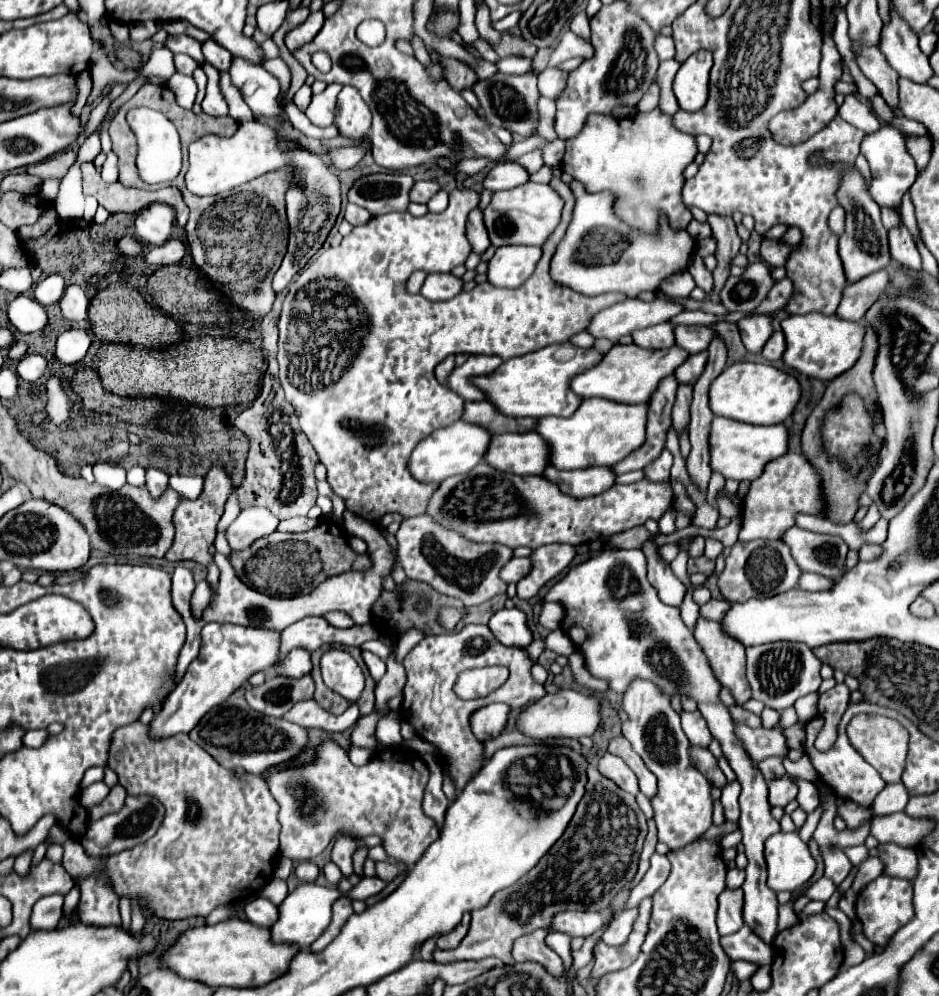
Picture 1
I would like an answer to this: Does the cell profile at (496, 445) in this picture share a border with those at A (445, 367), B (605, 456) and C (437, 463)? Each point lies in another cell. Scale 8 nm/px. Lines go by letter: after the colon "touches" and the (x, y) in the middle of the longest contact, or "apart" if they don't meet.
A: apart
B: touches (547, 444)
C: touches (488, 447)

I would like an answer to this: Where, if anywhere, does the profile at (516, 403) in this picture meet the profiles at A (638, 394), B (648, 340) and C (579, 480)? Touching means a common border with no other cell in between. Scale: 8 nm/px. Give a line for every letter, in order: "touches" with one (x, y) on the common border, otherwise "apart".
A: touches (581, 373)
B: apart
C: apart

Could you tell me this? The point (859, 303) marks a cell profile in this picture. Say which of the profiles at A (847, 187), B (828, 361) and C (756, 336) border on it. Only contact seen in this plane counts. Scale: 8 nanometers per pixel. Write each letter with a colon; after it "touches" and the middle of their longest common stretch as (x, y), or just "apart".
A: touches (868, 275)
B: touches (847, 319)
C: apart

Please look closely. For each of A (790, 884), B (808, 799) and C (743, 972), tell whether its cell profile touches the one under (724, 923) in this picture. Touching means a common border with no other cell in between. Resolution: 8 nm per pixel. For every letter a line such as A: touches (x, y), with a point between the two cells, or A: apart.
A: apart
B: apart
C: apart

